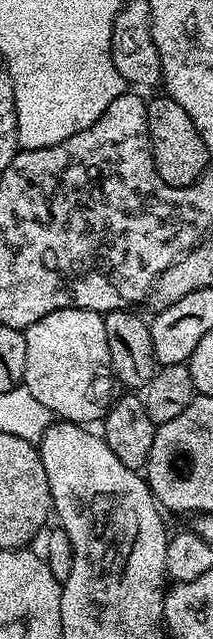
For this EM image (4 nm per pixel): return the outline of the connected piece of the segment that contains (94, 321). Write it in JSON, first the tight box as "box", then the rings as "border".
{"box":[23,308,115,426],"border":[[[82,308],[55,310],[24,329],[24,333],[27,366],[23,387],[62,421],[82,426],[104,421],[115,399],[104,315]]]}

